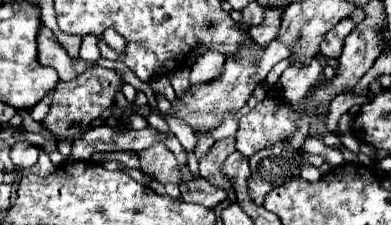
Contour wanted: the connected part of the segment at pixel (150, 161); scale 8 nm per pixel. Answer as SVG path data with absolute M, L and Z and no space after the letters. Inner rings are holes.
M156 142L150 148L140 150L138 158L140 158L140 170L150 178L158 180L160 184L166 184L166 182L180 184L178 162L162 142Z

